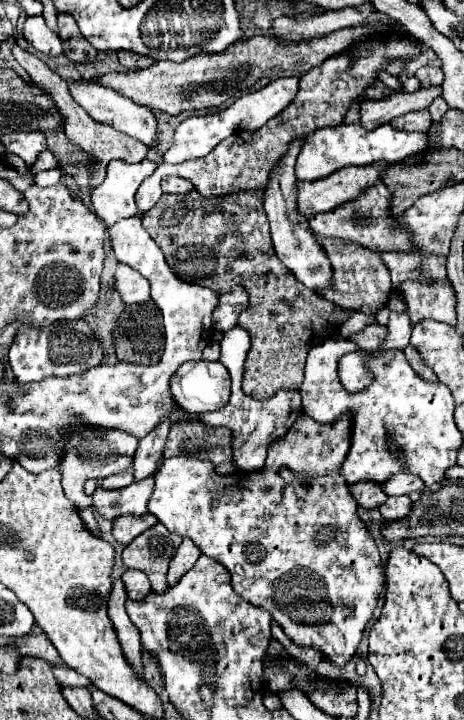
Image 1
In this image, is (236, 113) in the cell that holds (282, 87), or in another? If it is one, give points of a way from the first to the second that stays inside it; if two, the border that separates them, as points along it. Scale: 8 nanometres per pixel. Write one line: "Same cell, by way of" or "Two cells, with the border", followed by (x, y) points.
Same cell, by way of (261, 107)

